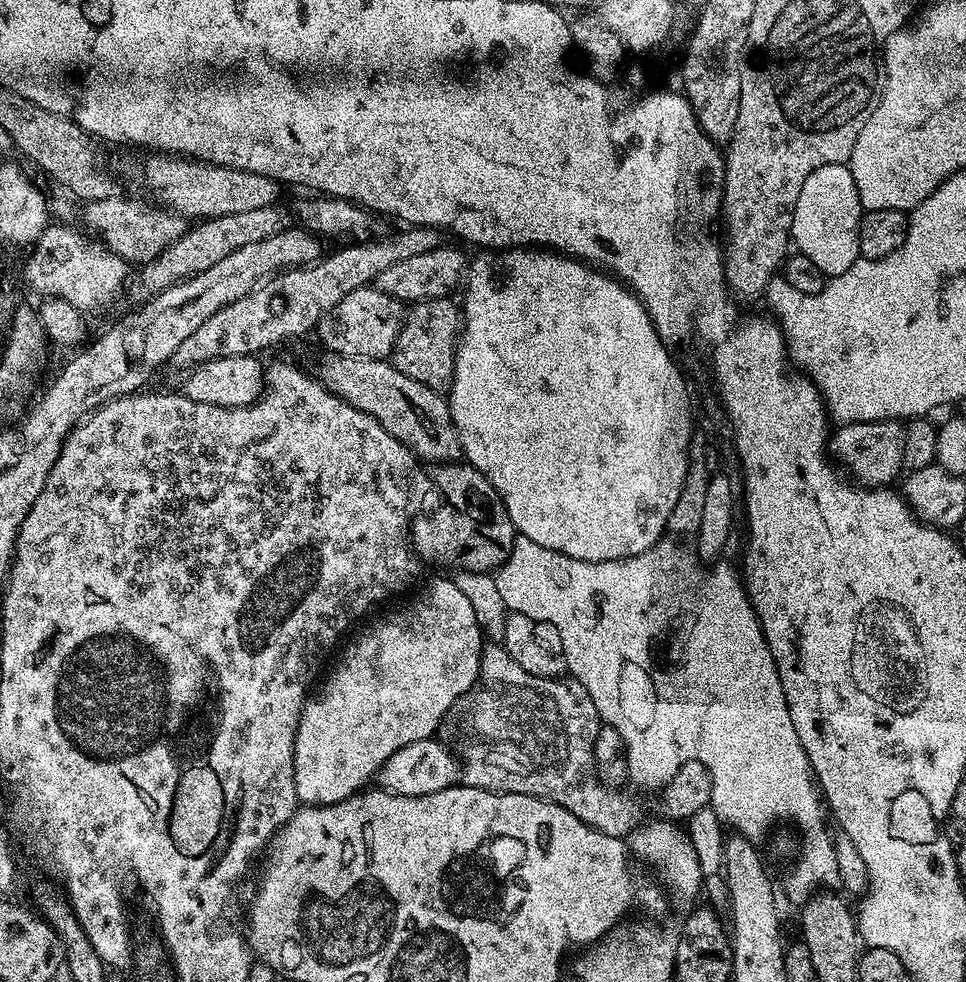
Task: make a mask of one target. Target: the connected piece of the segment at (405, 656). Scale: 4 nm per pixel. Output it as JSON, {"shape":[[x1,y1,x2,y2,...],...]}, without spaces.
{"shape":[[452,578,436,580,429,588,424,588,420,596,416,596,405,608,392,612,380,625,372,624,365,632,360,632,348,644,348,649,340,656,336,669,328,676,328,681,320,688,320,693,309,695,304,701,304,707,300,710,300,725,296,727,296,741,294,742,294,778,296,779,296,799,306,806,319,806,321,804,337,804,343,800,349,800,357,795,365,787,368,779,375,777,380,767,402,746,410,742,427,740,432,732,441,727,444,715,450,710,459,696,472,689,472,683,480,669,480,649,482,647,481,626,475,620,474,609,470,606,464,594,458,590]]}

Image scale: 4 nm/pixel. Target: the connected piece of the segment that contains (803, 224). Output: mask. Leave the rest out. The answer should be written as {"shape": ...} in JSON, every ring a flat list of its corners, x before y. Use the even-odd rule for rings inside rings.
{"shape":[[848,164,822,166,802,182,802,194,792,215,791,239,798,247,799,255,810,258,814,266,831,278,850,270,856,260,861,259,858,250,858,230,860,229,860,195]]}

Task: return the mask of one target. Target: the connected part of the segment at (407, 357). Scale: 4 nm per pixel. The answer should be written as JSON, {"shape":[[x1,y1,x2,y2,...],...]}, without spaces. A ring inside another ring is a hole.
{"shape":[[451,299,421,300,411,305,412,313,403,317,400,332,396,335,396,346,390,353,390,363,406,378,414,378,414,382,422,382,422,386,443,393,451,385,452,372,456,369,456,345,462,331,462,312,459,307,452,305]]}

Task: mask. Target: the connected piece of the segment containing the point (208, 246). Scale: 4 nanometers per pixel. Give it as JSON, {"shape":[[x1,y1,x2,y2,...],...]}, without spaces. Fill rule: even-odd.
{"shape":[[275,204,270,207,258,207,245,213,211,217,201,221,196,228,187,229,183,236,175,240,170,247,153,260,141,267,140,278,150,292,159,293,177,281,188,279,204,272,224,256,246,245,268,239,283,232,290,226,287,212]]}

